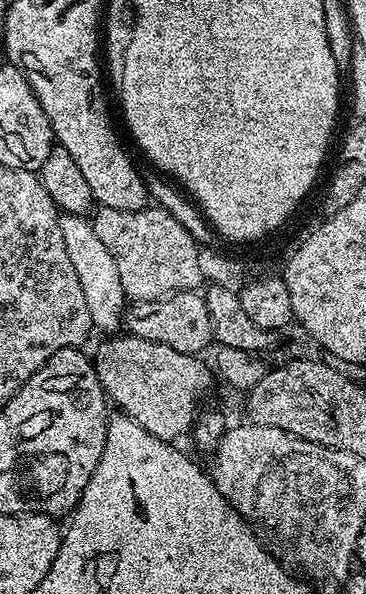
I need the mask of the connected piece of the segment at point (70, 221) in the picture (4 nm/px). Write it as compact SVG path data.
M65 214L62 217L62 230L64 247L68 247L68 260L76 271L76 279L80 279L80 287L84 287L84 299L88 303L91 326L95 330L103 329L106 335L117 334L124 325L128 298L124 283L120 283L120 270L116 267L116 259L112 259L108 247L104 247L104 243L96 235L93 220L89 216Z

